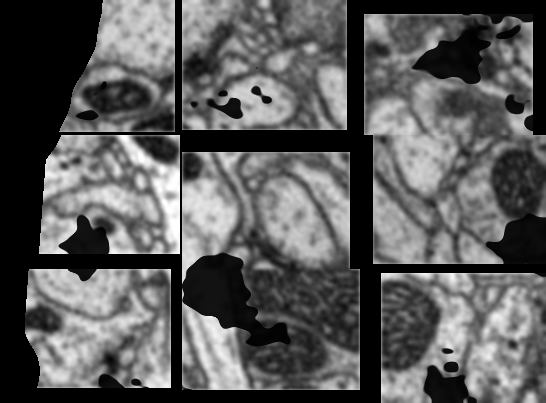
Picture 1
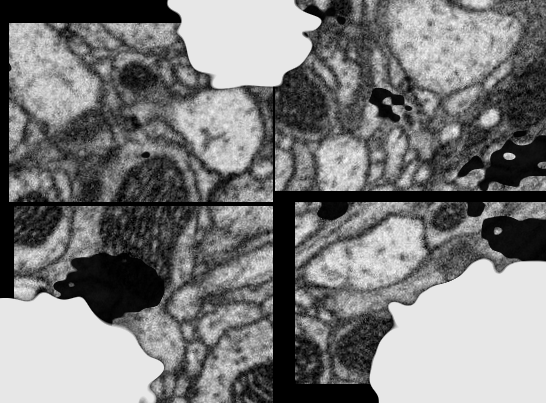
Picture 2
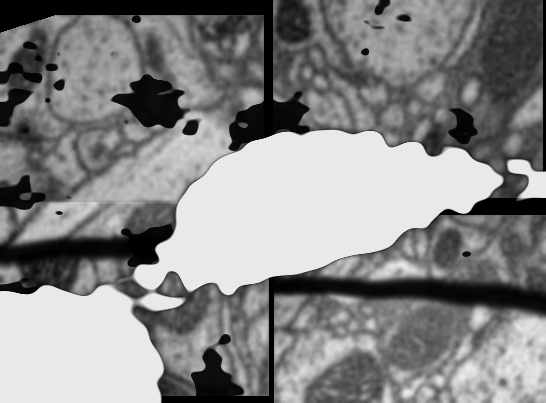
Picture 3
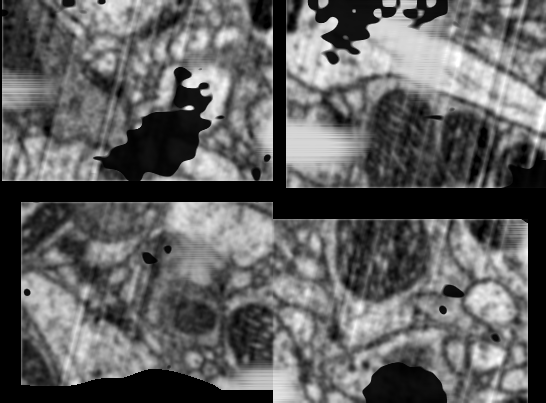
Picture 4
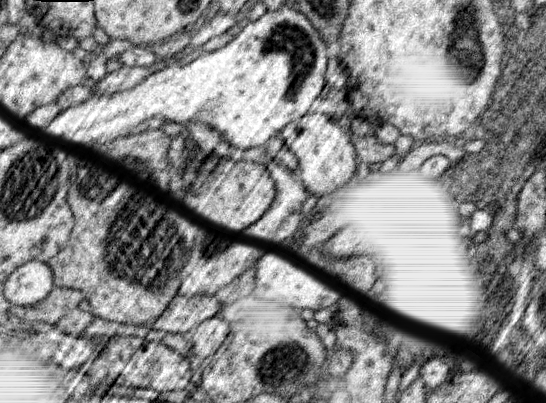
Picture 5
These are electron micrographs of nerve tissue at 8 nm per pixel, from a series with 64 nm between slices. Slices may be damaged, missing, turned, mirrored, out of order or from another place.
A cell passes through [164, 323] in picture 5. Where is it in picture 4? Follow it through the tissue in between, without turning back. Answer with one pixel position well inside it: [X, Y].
[286, 286]

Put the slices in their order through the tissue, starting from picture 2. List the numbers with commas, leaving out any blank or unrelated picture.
2, 3, 4, 1, 5

